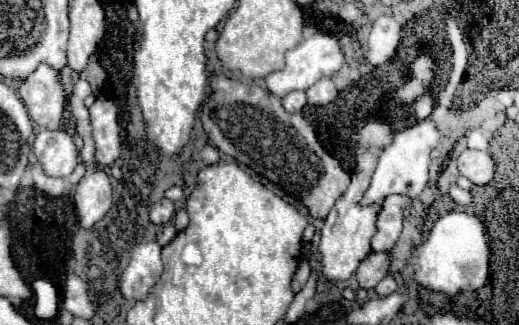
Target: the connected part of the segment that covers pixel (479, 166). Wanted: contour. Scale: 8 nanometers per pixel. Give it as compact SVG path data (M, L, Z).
M465 150L457 160L459 172L469 178L473 184L487 184L493 180L495 164L487 152L481 150Z

